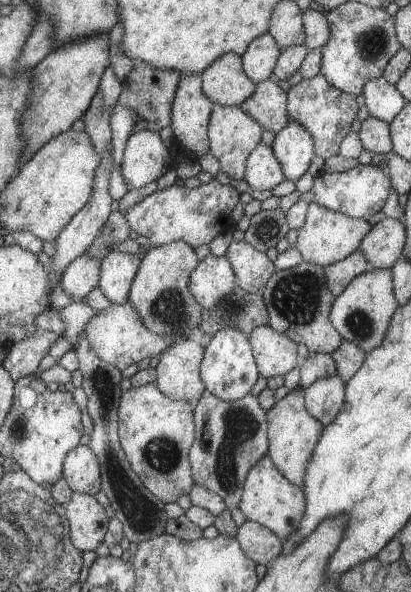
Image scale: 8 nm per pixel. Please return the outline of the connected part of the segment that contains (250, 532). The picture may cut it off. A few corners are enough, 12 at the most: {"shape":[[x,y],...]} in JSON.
{"shape":[[251,520],[236,540],[249,558],[267,567],[283,549],[276,533]]}

